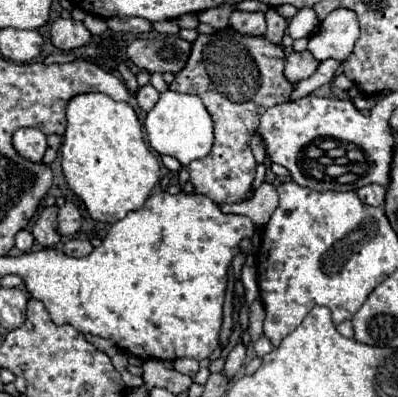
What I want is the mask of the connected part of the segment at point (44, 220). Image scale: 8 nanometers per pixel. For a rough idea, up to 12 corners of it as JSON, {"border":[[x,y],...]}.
{"border":[[57,206],[43,208],[33,236],[43,248],[61,240]]}

